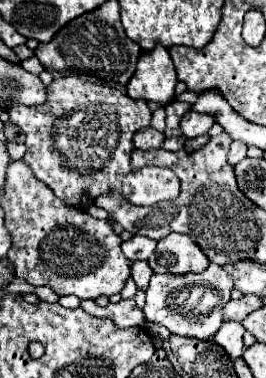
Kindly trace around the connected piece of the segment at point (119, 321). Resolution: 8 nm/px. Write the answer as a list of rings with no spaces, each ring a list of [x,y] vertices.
[[[121,299],[119,303],[109,303],[107,307],[99,307],[93,301],[81,301],[81,309],[85,309],[89,315],[95,317],[107,317],[117,327],[143,327],[145,315],[141,309],[137,309],[133,299]]]

